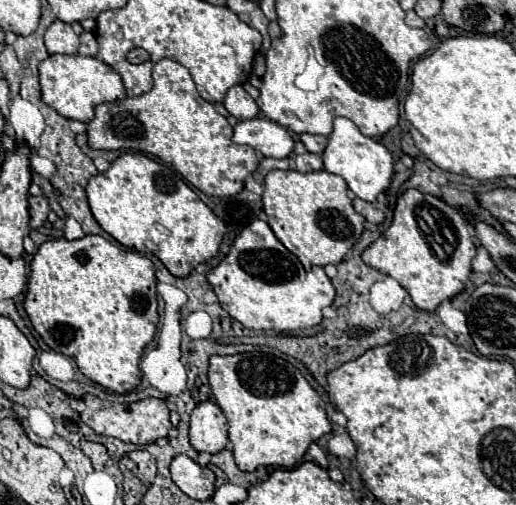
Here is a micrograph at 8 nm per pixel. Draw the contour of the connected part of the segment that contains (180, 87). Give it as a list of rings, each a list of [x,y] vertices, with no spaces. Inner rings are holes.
[[[160,59],[152,67],[152,79],[154,87],[144,95],[94,107],[94,119],[86,125],[88,145],[92,149],[130,149],[156,155],[206,195],[230,197],[240,193],[244,179],[258,167],[256,151],[232,143],[230,123],[200,97],[184,65],[174,59]]]

